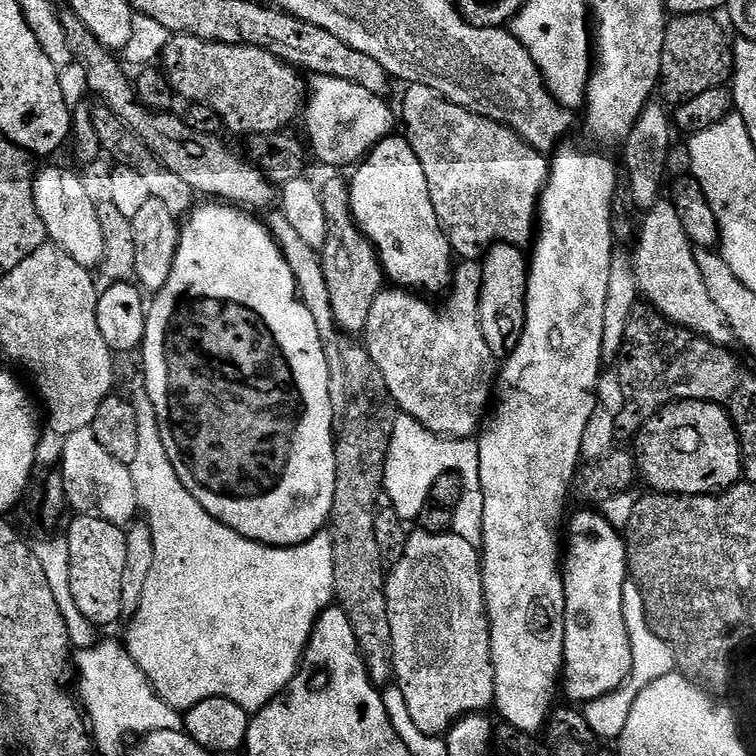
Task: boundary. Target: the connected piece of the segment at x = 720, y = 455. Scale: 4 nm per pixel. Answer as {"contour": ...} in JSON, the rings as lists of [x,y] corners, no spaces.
{"contour":[[[678,400],[671,404],[667,404],[665,408],[658,414],[654,414],[647,422],[641,426],[640,431],[634,437],[634,455],[636,458],[636,466],[638,476],[641,481],[643,479],[649,484],[651,491],[656,494],[666,496],[714,496],[717,492],[726,492],[735,484],[741,483],[744,476],[744,451],[740,445],[740,436],[736,433],[736,423],[730,418],[730,414],[722,407],[709,400]]]}

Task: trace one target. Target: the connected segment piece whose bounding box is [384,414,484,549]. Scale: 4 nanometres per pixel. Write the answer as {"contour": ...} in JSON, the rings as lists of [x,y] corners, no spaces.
{"contour":[[[400,414],[394,422],[394,434],[390,438],[390,450],[386,458],[385,481],[400,480],[400,504],[398,511],[405,522],[412,522],[425,508],[426,501],[432,495],[434,482],[442,474],[456,472],[464,483],[464,500],[458,502],[454,510],[454,531],[457,536],[466,538],[470,546],[479,549],[484,543],[482,534],[482,482],[478,470],[479,443],[472,438],[445,438],[434,432],[428,432],[414,418]]]}

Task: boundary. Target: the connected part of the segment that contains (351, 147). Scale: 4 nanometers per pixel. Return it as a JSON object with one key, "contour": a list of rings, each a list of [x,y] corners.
{"contour":[[[312,76],[302,121],[308,127],[306,140],[315,159],[317,156],[324,164],[349,166],[363,160],[379,140],[393,131],[388,102],[385,97],[370,94],[370,90],[362,86],[354,86],[354,82],[342,82],[329,76]]]}

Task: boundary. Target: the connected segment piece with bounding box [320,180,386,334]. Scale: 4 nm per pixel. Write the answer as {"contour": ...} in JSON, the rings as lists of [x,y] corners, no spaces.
{"contour":[[[328,180],[320,188],[320,197],[322,206],[326,210],[326,222],[328,223],[328,240],[322,249],[322,259],[326,286],[330,286],[330,307],[334,309],[336,327],[340,329],[341,333],[356,332],[356,334],[360,334],[363,333],[366,320],[370,318],[370,306],[374,306],[374,298],[378,298],[378,294],[385,287],[384,269],[380,267],[380,258],[377,256],[375,248],[362,235],[360,228],[356,225],[356,219],[352,216],[348,184],[345,181]]]}

